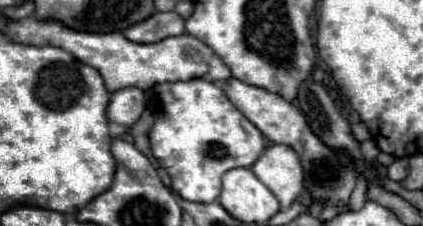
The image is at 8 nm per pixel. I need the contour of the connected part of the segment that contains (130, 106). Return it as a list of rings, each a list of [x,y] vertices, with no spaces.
[[[128,87],[110,95],[110,105],[106,109],[106,115],[112,123],[132,127],[140,119],[144,107],[146,107],[144,91]]]

